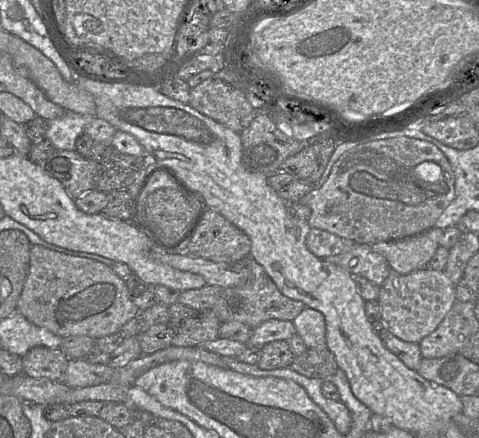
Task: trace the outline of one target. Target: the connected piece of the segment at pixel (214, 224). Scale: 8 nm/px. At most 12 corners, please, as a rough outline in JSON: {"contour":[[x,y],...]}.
{"contour":[[208,209],[182,253],[218,263],[250,257],[251,241]]}

